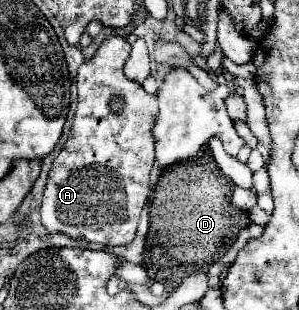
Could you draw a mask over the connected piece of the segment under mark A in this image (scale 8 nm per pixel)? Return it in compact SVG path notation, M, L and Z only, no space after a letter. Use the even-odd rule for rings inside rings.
M109 35L101 43L97 55L85 61L77 71L79 101L75 121L71 127L71 137L65 141L63 149L53 159L43 193L41 217L43 225L49 231L59 231L73 239L97 241L103 245L127 245L135 237L139 213L147 201L149 173L155 161L155 139L151 129L157 119L157 97L147 95L139 83L123 75L129 51L131 45L123 37ZM115 95L123 97L123 109L119 113L111 109L111 99Z

